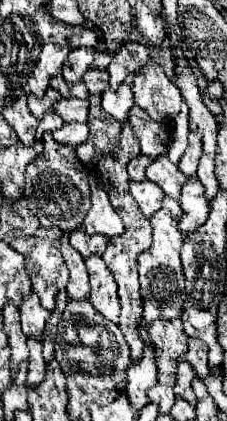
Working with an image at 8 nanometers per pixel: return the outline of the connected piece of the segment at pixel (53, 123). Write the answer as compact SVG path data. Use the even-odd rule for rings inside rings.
M50 111L50 113L46 113L44 115L44 119L38 123L38 129L36 129L36 135L38 137L42 137L46 131L50 131L50 133L54 133L56 129L60 129L64 123L62 123L62 119L58 119L58 115L54 115L54 111Z

